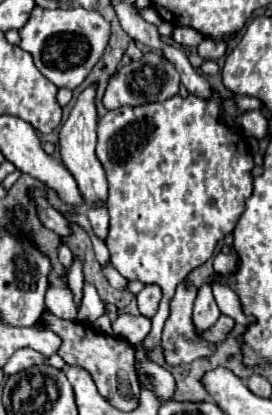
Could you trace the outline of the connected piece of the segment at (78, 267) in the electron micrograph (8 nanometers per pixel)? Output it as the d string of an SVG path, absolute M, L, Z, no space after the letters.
M74 259L70 271L68 271L68 287L74 293L74 303L80 307L82 303L82 289L84 289L84 275L82 275L82 263L80 259Z

